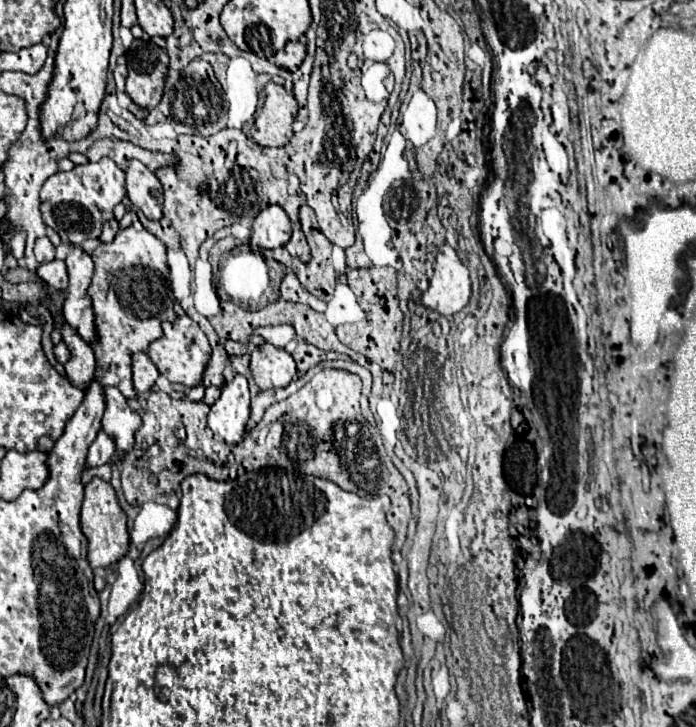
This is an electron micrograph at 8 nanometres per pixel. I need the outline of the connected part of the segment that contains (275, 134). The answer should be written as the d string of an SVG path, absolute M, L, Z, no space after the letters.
M273 81L265 85L265 95L265 103L255 119L251 137L261 147L281 147L293 135L291 123L297 113L297 101L283 89L283 85L275 85Z

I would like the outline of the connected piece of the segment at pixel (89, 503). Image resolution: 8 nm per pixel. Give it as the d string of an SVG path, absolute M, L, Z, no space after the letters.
M93 479L85 485L85 497L81 507L81 529L89 541L89 563L93 569L109 567L117 563L129 549L129 533L127 533L127 517L117 503L113 487L103 479Z

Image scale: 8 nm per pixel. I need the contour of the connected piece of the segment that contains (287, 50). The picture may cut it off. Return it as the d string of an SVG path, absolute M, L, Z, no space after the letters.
M299 41L287 43L281 51L275 53L275 65L285 67L289 71L295 71L303 59L305 59L305 45Z

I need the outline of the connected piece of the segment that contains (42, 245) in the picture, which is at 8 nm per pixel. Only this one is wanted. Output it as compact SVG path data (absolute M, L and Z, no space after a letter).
M41 237L35 243L35 257L39 263L47 263L47 261L55 259L55 247L51 245L51 241L47 237Z

